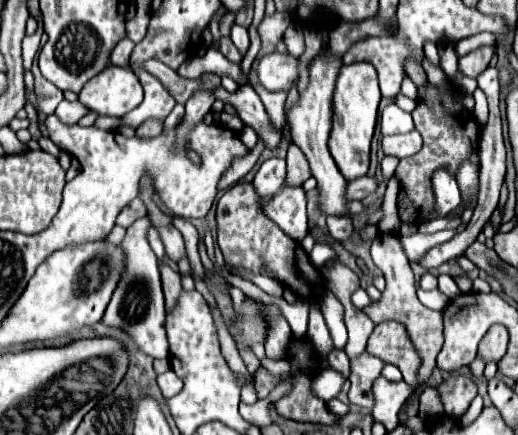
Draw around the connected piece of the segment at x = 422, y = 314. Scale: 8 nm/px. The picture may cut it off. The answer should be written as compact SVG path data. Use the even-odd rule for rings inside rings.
M381 232L373 244L371 244L371 258L375 262L375 266L383 272L385 280L387 280L387 288L383 290L383 298L377 304L367 306L363 312L377 324L377 322L385 322L385 320L397 320L401 324L405 324L411 342L415 344L419 356L421 356L421 370L419 370L419 380L421 384L425 384L435 368L435 358L443 346L443 316L437 310L431 310L427 306L423 306L417 300L415 294L415 280L413 280L413 272L409 266L409 260L405 256L405 250L401 246L399 236L391 234L391 232Z

